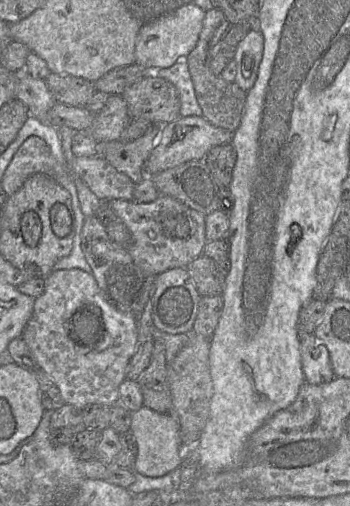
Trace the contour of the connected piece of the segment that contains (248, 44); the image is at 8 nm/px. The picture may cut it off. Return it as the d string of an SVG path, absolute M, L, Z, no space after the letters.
M251 28L240 42L234 59L237 68L235 83L245 92L255 84L263 57L264 38L258 28Z

